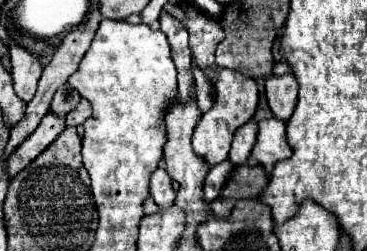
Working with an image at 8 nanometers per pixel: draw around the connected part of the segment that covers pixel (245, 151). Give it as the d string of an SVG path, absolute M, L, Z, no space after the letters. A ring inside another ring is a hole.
M250 119L248 123L244 123L232 139L232 147L230 147L230 161L236 163L246 163L254 143L256 143L256 135L258 135L258 123L254 119Z

